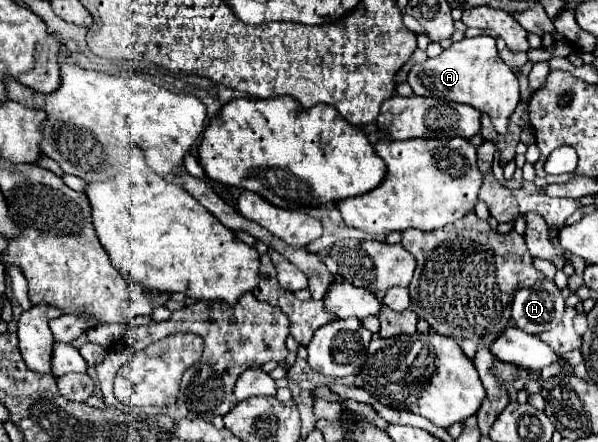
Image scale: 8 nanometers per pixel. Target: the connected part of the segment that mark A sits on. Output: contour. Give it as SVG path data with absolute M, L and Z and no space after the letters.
M486 34L454 42L440 56L416 64L408 74L408 84L412 86L416 96L448 98L486 112L492 118L492 124L498 134L506 134L508 118L520 102L518 80L510 66L500 58L496 50L496 40Z

